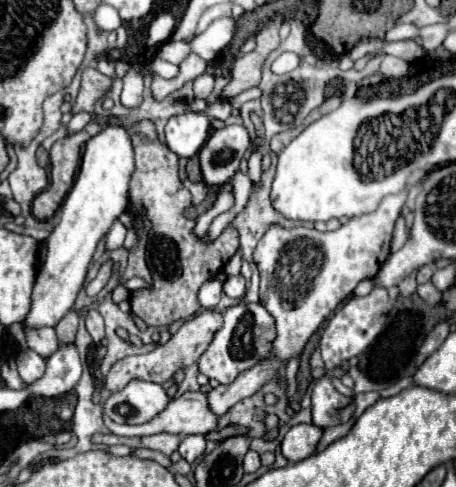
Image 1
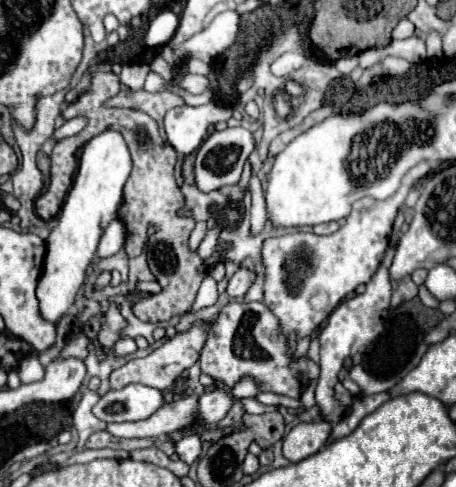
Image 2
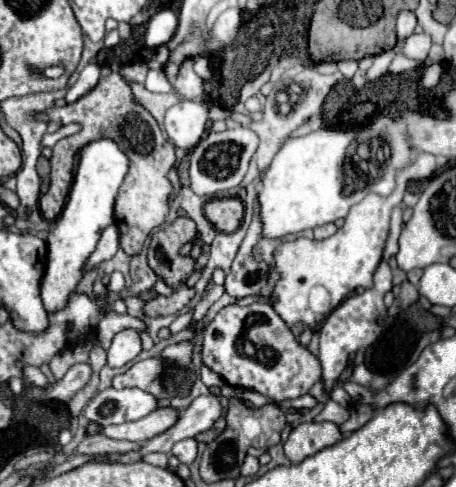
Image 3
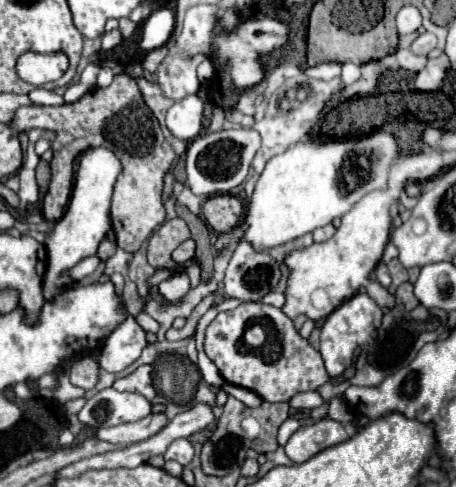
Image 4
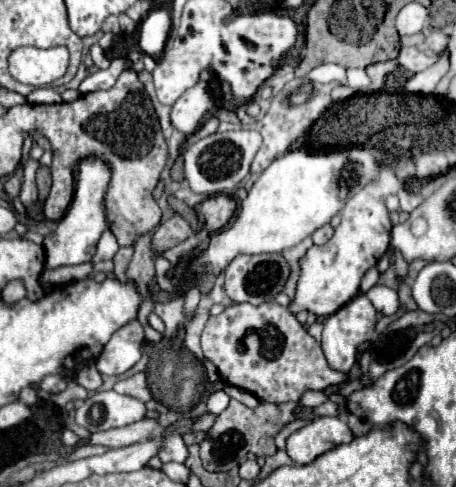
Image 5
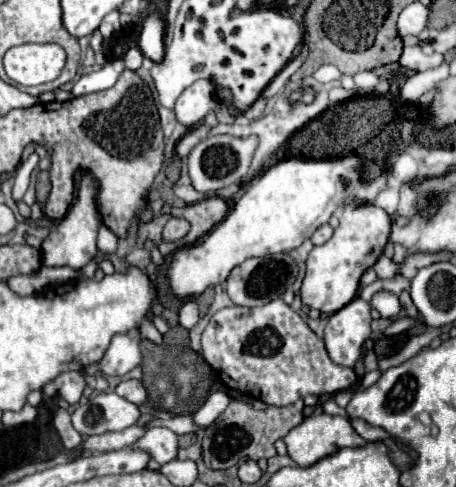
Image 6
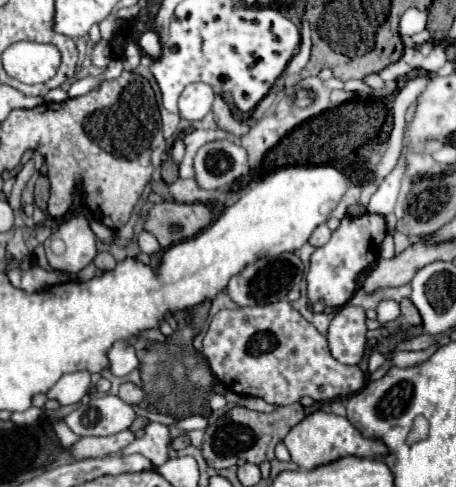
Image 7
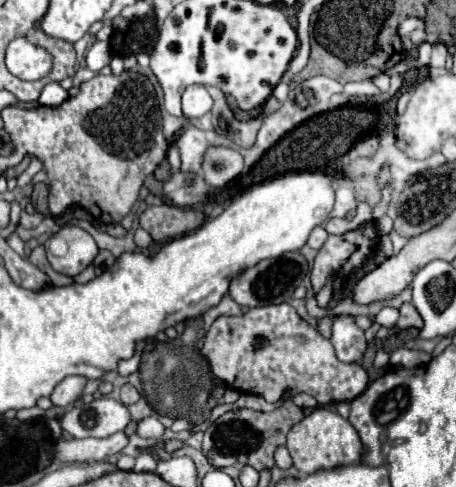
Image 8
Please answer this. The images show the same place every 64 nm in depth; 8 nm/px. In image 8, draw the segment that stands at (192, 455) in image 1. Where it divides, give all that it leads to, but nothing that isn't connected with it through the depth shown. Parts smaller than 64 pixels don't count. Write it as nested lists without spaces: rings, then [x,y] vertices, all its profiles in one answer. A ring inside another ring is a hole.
[[[152,416],[152,418],[144,418],[144,420],[140,420],[136,434],[142,436],[142,438],[156,440],[158,444],[162,444],[162,434],[164,434],[164,430],[166,430],[166,428],[160,424],[160,420]]]

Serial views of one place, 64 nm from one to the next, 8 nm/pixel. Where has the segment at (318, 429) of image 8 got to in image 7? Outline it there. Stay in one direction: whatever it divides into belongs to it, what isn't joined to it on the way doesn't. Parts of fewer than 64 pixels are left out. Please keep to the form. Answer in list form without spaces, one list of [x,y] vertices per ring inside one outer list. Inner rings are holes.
[[[312,412],[310,416],[306,416],[300,424],[296,424],[288,436],[284,438],[284,444],[292,456],[292,462],[296,462],[302,470],[312,470],[320,464],[328,464],[332,460],[338,460],[340,456],[388,456],[390,450],[382,440],[372,440],[360,434],[360,430],[356,430],[346,418],[336,416],[332,412]]]

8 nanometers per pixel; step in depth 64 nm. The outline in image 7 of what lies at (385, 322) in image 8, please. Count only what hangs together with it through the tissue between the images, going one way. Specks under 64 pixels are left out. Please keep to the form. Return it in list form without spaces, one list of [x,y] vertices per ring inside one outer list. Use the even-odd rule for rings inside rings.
[[[378,302],[378,322],[390,322],[400,316],[400,304],[398,302]]]

